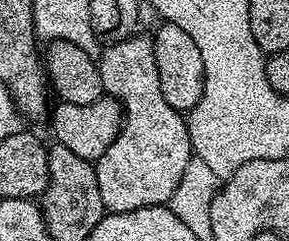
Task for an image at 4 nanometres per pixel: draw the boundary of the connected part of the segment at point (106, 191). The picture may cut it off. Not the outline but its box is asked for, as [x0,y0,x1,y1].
[94,34,193,212]

